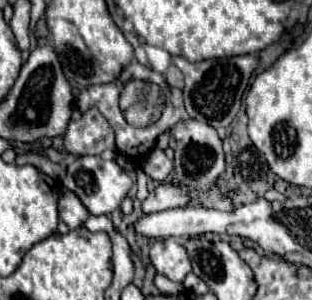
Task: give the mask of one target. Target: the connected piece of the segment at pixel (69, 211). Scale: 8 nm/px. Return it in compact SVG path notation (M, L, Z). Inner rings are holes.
M65 191L59 199L59 217L67 223L69 229L77 229L85 223L89 211L85 209L85 205L81 205L81 201L77 201L77 197L73 197L73 193Z

